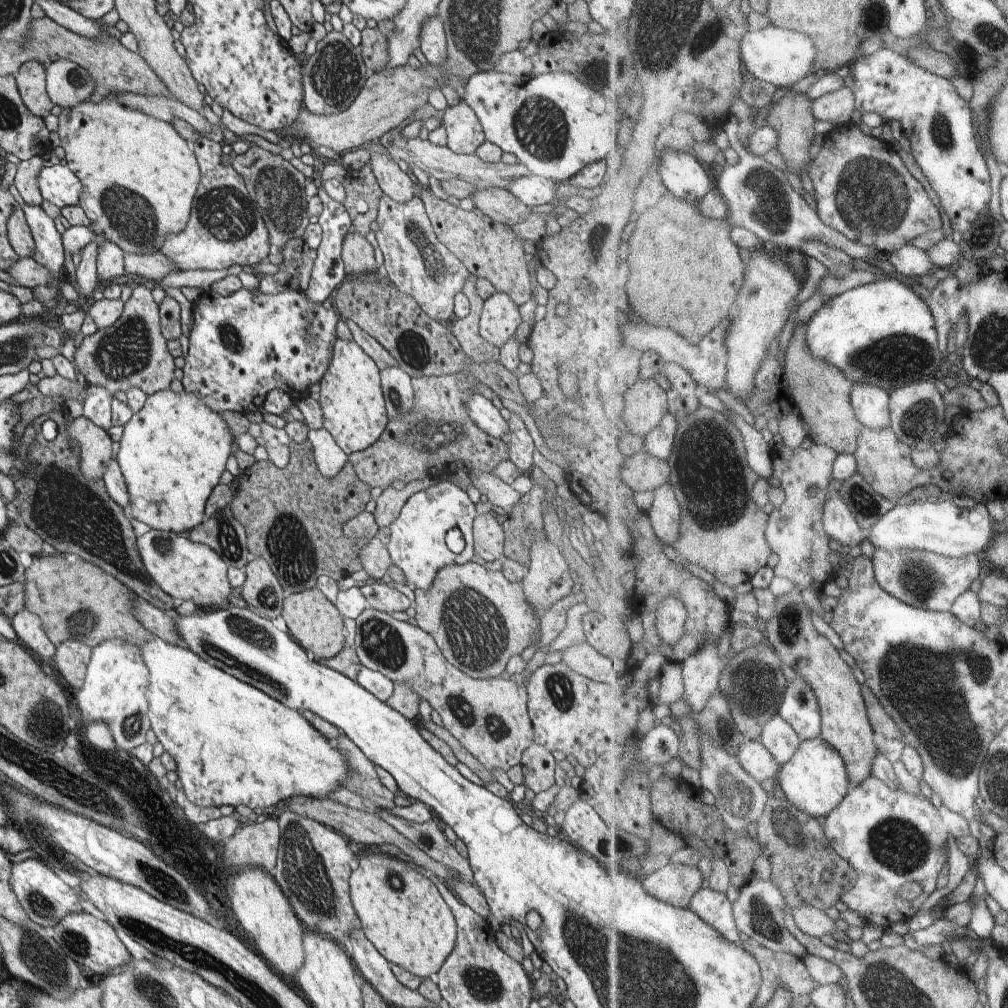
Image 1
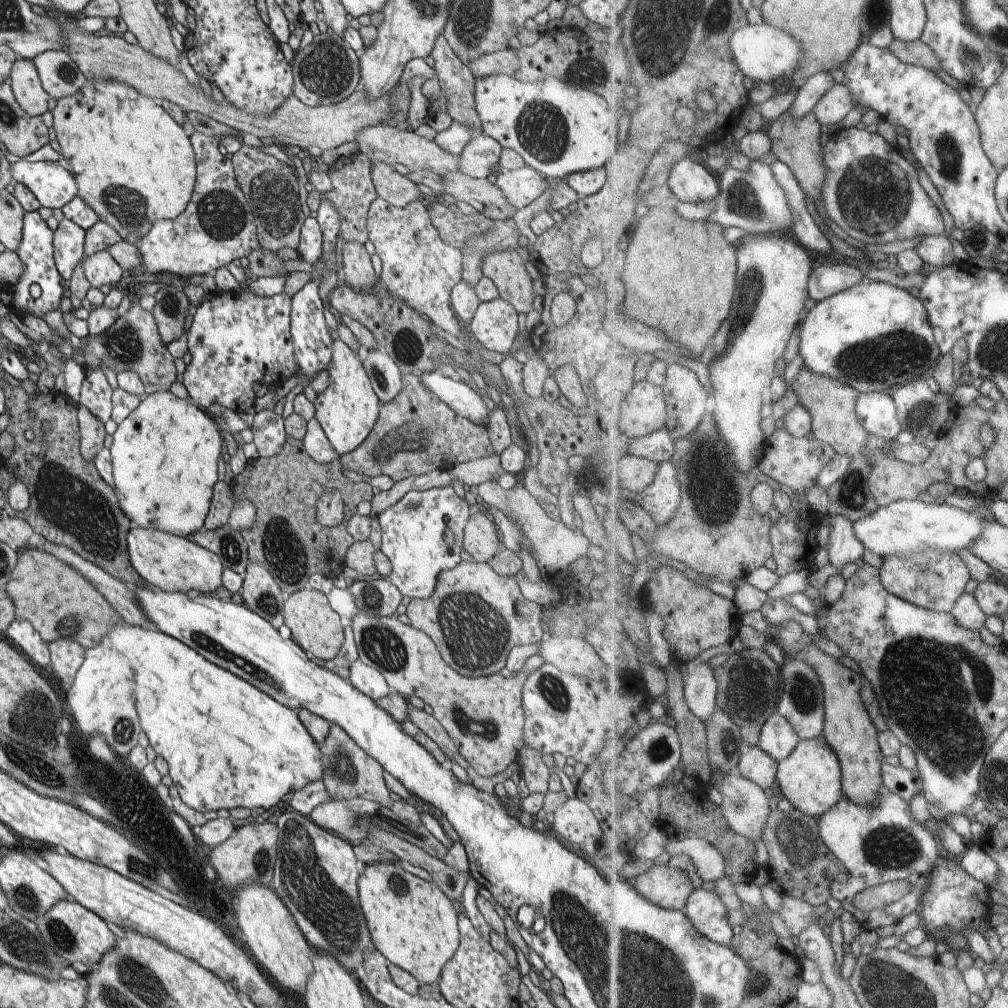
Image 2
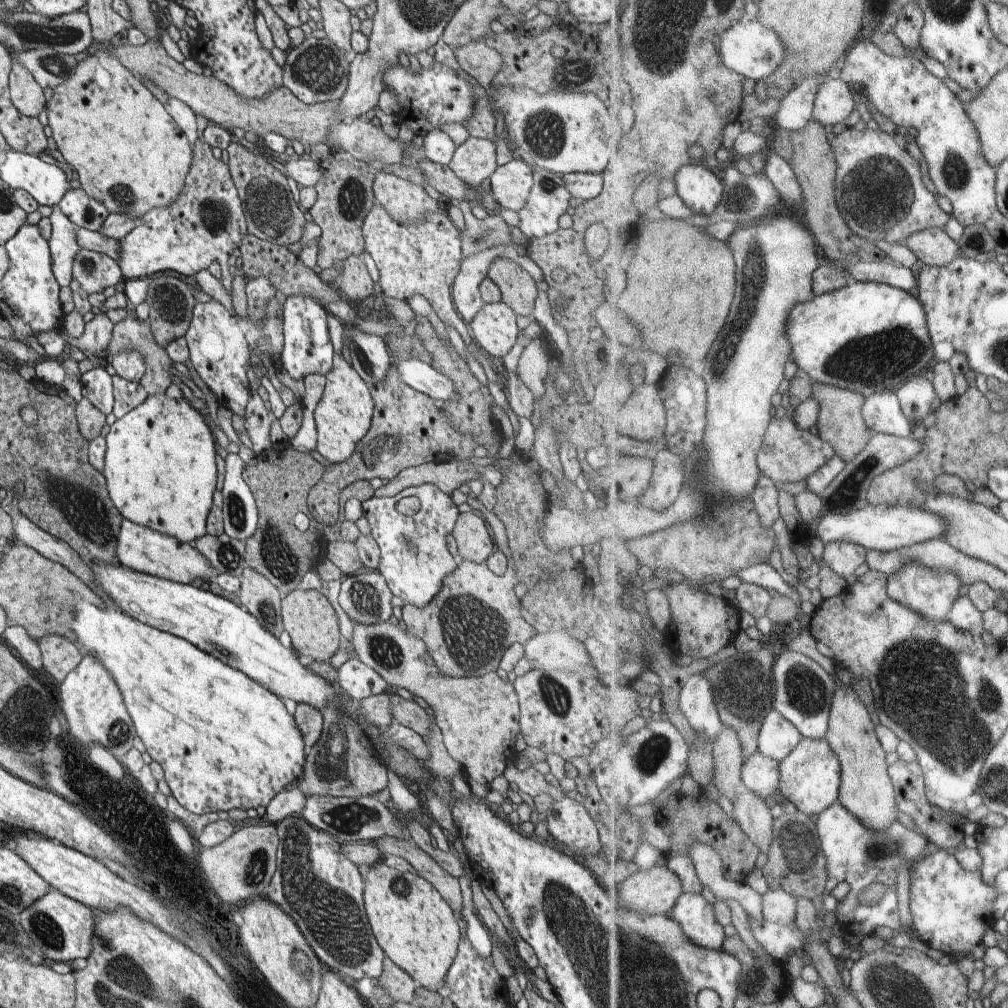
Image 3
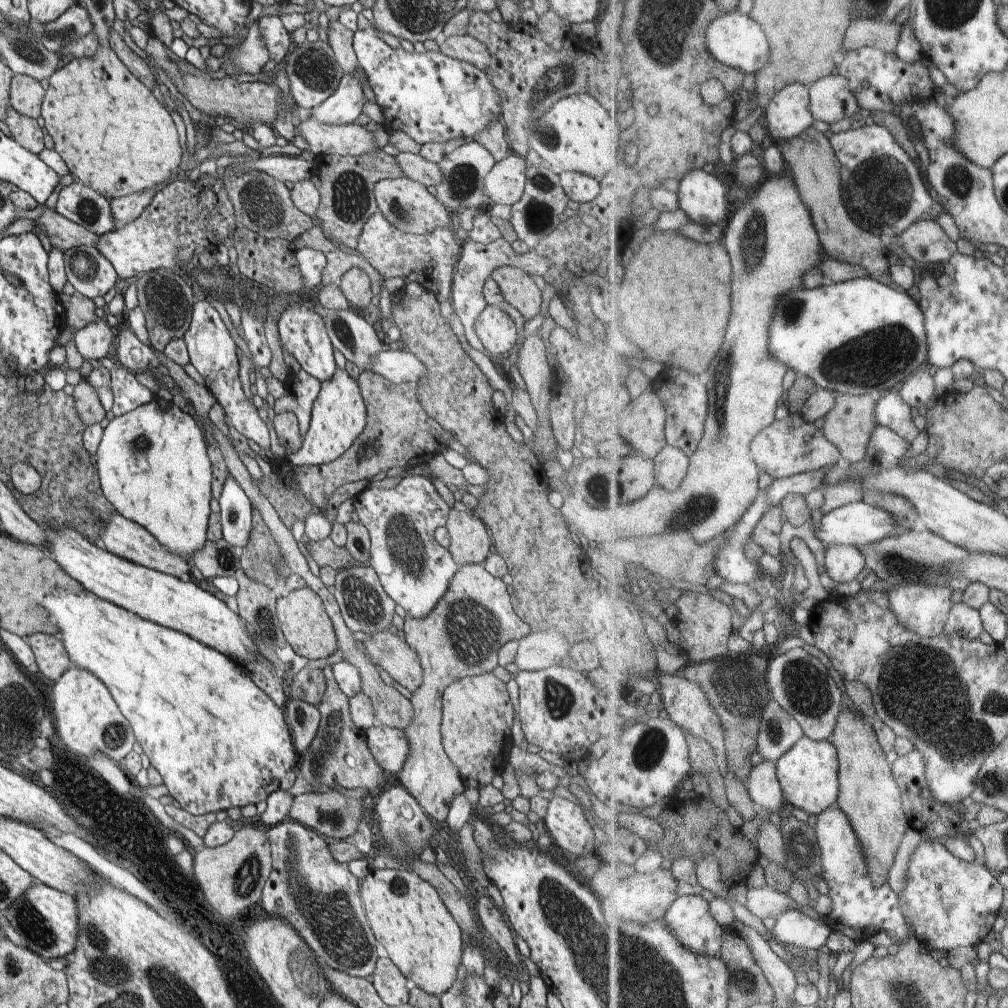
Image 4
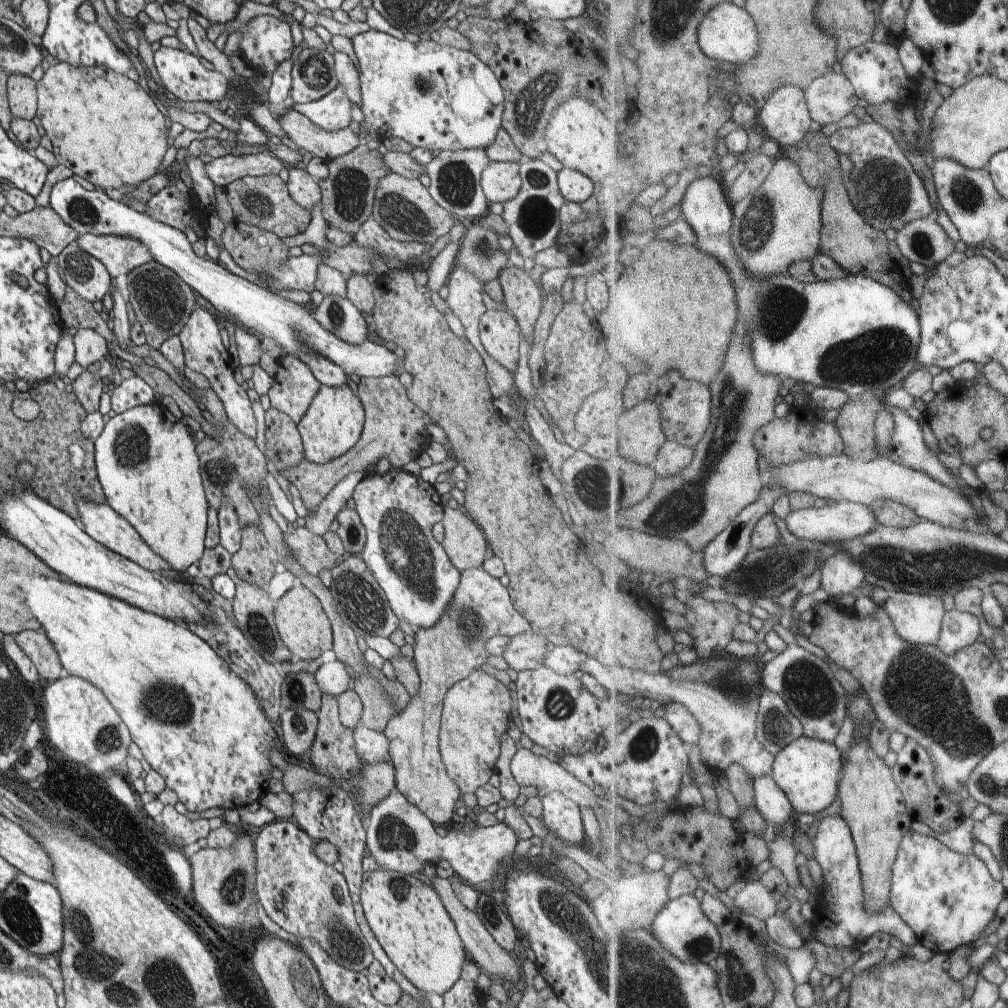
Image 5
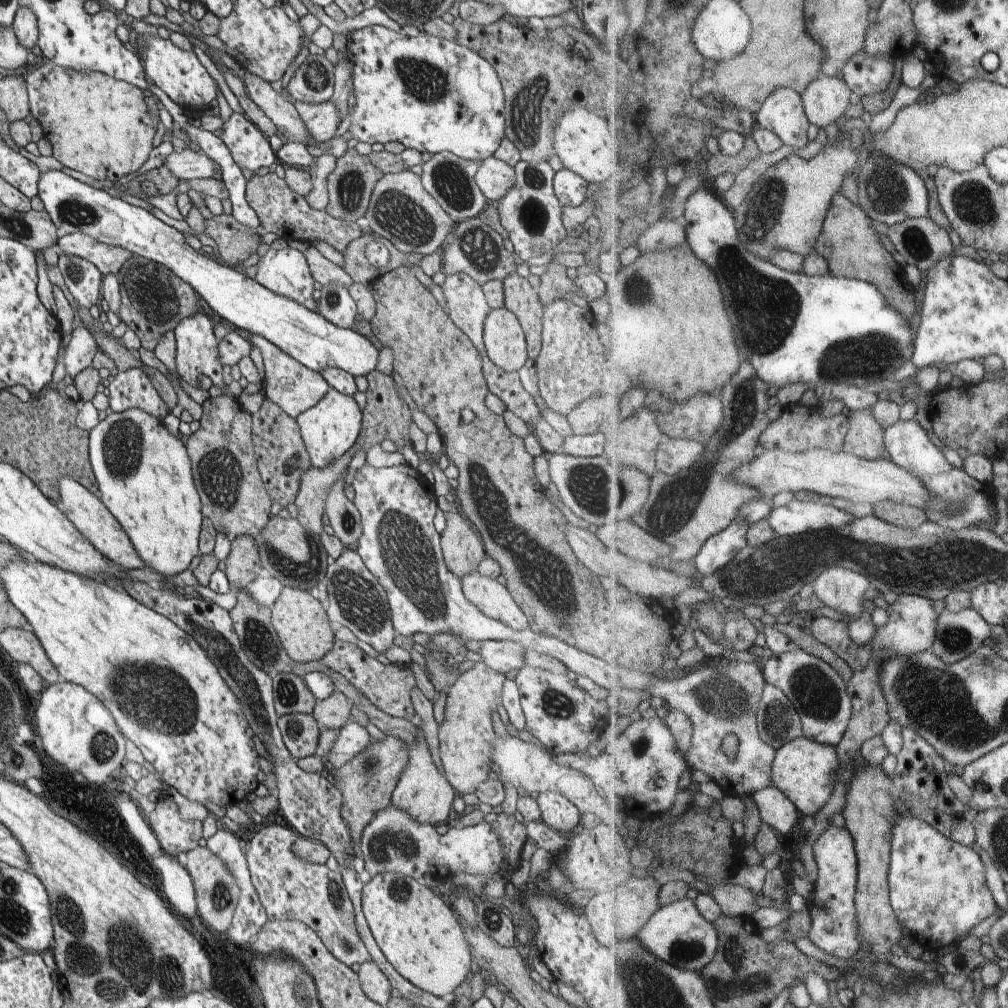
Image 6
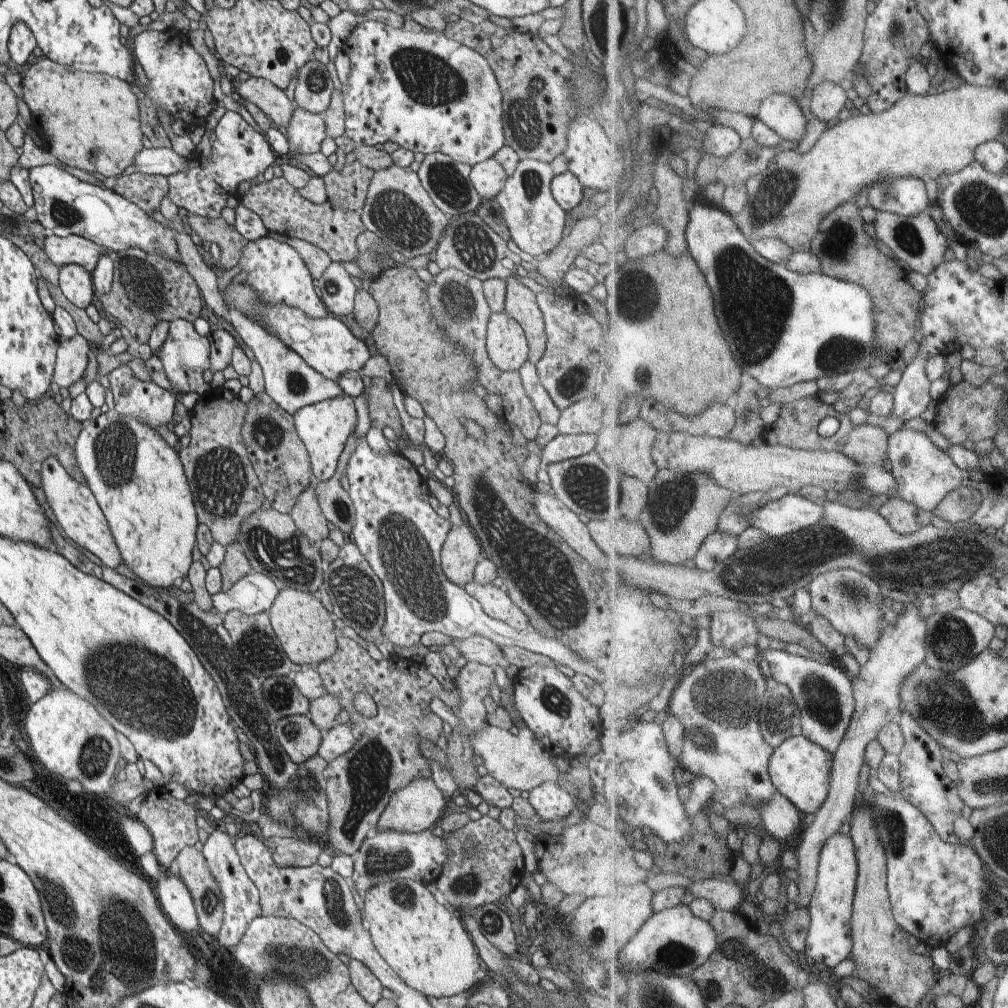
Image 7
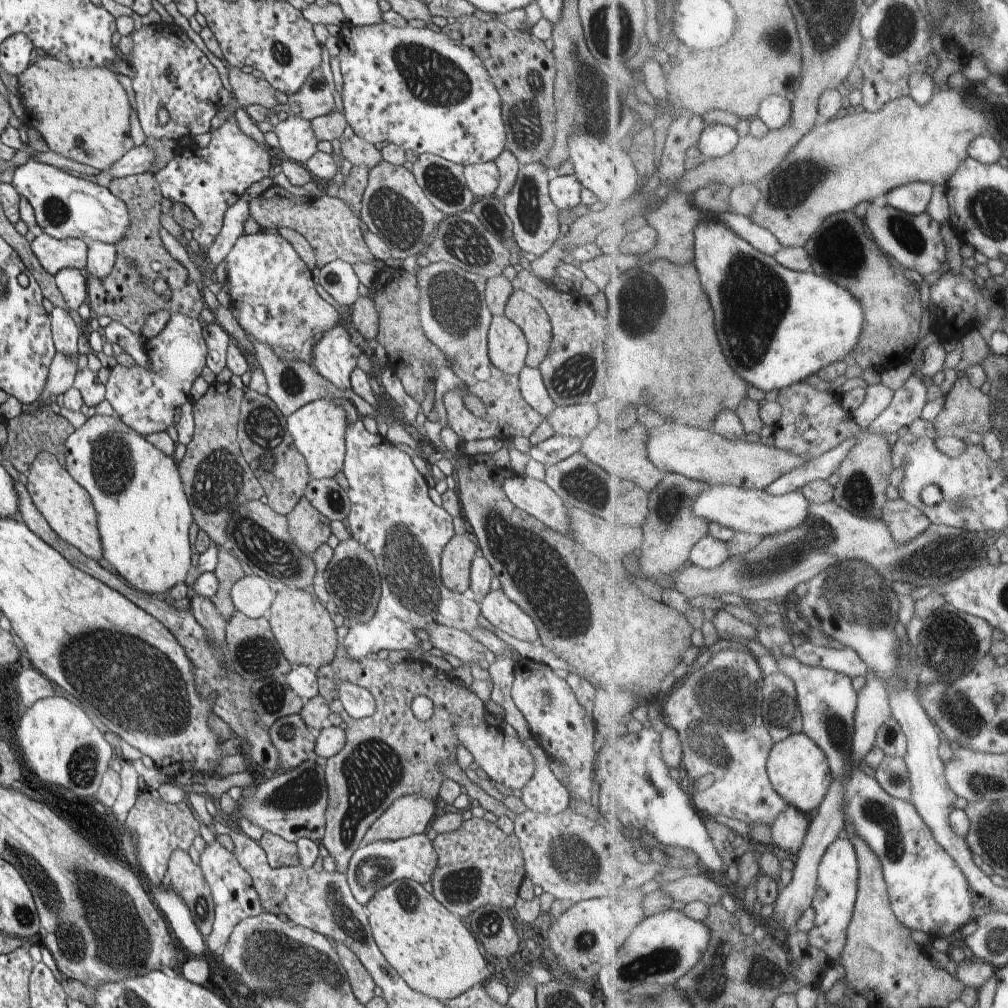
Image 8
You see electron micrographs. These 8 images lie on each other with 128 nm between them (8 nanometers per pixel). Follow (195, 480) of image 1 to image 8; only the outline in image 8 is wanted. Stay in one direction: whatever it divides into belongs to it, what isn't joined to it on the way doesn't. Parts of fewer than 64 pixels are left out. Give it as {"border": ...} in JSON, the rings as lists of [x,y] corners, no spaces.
{"border":[[[97,414],[88,417],[85,424],[66,439],[64,456],[68,474],[88,491],[94,504],[104,560],[140,592],[163,597],[166,590],[184,583],[193,555],[188,540],[193,518],[179,464],[174,461],[174,457],[164,454],[120,418],[117,420],[113,415]]]}

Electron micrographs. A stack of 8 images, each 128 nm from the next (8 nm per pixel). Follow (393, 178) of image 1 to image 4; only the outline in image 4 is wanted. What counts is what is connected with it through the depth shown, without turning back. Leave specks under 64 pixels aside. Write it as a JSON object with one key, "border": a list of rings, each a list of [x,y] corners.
{"border":[[[411,178],[379,180],[374,186],[374,196],[377,200],[377,210],[402,232],[430,234],[436,228],[451,226],[452,214],[449,210],[426,189],[426,186]]]}

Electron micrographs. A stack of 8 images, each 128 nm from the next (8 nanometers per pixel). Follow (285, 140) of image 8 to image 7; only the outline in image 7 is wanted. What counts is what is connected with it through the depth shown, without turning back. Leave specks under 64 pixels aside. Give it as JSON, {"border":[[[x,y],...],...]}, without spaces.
{"border":[[[298,106],[292,113],[292,120],[286,129],[289,154],[312,154],[320,151],[320,144],[326,138],[324,114],[314,114]]]}

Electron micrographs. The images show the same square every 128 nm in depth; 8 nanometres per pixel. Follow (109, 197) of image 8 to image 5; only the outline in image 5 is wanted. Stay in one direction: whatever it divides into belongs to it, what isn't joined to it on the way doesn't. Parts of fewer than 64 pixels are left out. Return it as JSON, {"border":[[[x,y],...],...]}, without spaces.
{"border":[[[75,176],[54,184],[49,206],[80,235],[90,233],[94,236],[126,236],[140,240],[150,250],[154,261],[178,274],[190,288],[194,288],[220,314],[225,315],[227,320],[232,320],[237,326],[246,328],[260,338],[272,338],[288,355],[298,357],[302,348],[314,350],[338,364],[348,376],[358,374],[360,378],[396,377],[396,372],[403,372],[403,366],[400,366],[395,352],[386,349],[386,346],[368,339],[362,344],[348,344],[340,340],[338,336],[328,332],[325,325],[320,326],[310,306],[276,296],[274,292],[237,276],[207,256],[198,257],[184,232],[158,222],[121,201],[110,199],[104,190],[91,188]]]}

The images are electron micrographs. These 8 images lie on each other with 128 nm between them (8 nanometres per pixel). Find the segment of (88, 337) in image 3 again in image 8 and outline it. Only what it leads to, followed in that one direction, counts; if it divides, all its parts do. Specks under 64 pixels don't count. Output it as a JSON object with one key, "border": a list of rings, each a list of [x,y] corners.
{"border":[[[60,352],[56,353],[49,368],[44,392],[37,403],[52,396],[61,397],[63,393],[73,387],[74,379],[78,374],[78,356],[79,354],[76,354],[74,360],[70,360]]]}

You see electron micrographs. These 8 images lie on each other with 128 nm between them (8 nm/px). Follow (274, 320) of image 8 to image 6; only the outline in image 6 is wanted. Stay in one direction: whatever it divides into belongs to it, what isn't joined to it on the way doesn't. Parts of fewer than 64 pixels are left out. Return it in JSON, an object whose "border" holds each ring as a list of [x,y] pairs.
{"border":[[[267,246],[262,250],[257,265],[256,282],[317,312],[317,301],[312,296],[315,280],[304,253],[290,247],[275,250]]]}

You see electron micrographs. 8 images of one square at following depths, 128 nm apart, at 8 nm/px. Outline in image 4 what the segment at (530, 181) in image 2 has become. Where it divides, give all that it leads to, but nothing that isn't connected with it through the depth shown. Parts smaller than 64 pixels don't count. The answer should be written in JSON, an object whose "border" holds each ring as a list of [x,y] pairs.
{"border":[[[513,153],[497,161],[483,182],[487,203],[516,204],[524,194],[527,165],[525,157]]]}

